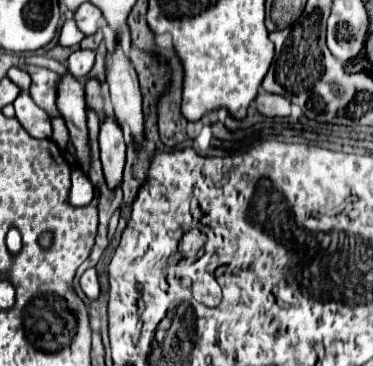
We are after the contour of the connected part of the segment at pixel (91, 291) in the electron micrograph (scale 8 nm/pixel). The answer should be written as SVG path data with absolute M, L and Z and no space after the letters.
M87 269L81 275L81 289L89 299L97 299L99 297L99 281L97 281L97 269Z

